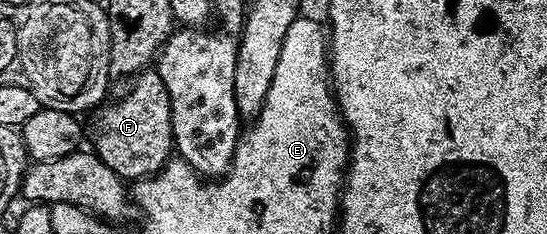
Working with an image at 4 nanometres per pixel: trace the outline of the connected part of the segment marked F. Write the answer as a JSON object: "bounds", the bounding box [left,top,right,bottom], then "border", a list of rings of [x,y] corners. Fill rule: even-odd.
{"bounds":[92,67,173,179],"border":[[[149,67],[131,78],[128,94],[113,105],[104,103],[95,110],[96,118],[92,121],[92,145],[97,157],[110,167],[119,177],[125,179],[143,179],[159,173],[160,168],[173,156],[172,144],[172,112],[170,111],[170,95],[166,95],[166,83],[157,75],[155,68]]]}

